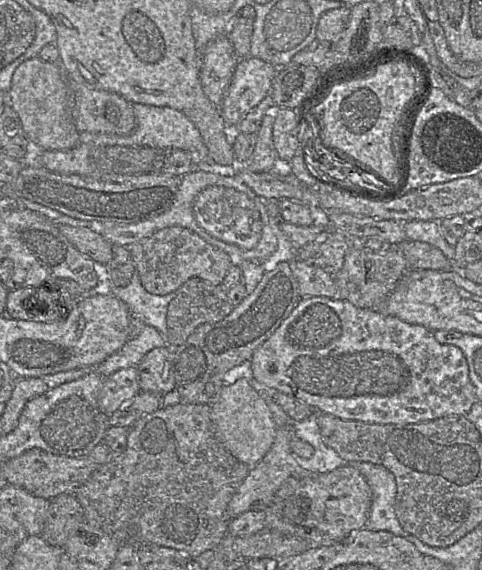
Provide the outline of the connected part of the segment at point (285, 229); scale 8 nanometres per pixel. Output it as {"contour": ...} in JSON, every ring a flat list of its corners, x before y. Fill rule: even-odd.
{"contour":[[280,221,278,247,269,258,262,261,262,267,265,273,274,270,279,262,296,260,297,250,300,247,314,241,330,227,315,224,300,226,286,221]]}

